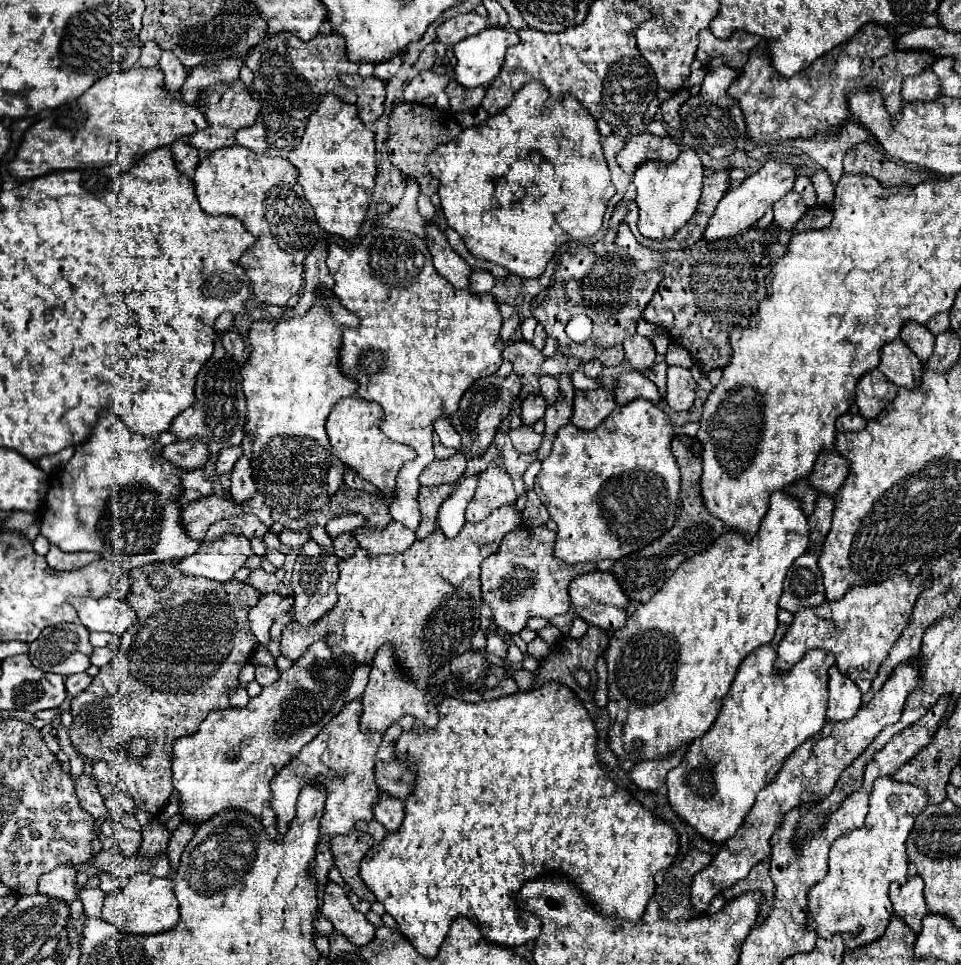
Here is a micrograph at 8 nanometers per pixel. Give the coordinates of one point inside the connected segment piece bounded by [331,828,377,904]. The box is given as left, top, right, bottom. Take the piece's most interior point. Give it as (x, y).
(348, 849)

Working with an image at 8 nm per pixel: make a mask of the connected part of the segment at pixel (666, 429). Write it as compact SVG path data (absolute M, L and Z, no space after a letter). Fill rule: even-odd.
M635 398L633 402L629 402L627 406L617 408L609 418L603 420L603 424L595 430L581 430L575 424L565 424L561 426L561 430L557 430L555 440L553 440L553 448L551 454L541 462L541 472L535 478L535 492L541 498L543 506L547 508L551 520L555 520L557 524L557 540L555 540L555 556L567 564L577 564L577 562L599 562L605 558L611 560L619 560L639 548L643 548L645 544L653 542L655 538L659 538L661 534L665 534L677 516L677 498L679 498L679 468L675 464L675 456L671 456L671 438L673 436L686 435L695 437L699 430L699 423L693 422L685 424L685 426L671 426L669 418L665 416L663 410L659 410L655 404L651 404L645 398Z

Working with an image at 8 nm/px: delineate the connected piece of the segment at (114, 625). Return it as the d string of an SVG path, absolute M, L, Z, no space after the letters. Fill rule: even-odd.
M105 596L101 600L69 598L69 604L75 606L79 620L91 632L107 630L107 632L121 636L137 620L135 610L129 608L125 600L117 600L117 598L111 598L111 596Z

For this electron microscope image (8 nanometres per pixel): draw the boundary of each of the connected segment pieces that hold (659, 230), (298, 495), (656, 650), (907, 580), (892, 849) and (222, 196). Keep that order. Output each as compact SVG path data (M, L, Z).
M683 150L675 162L643 162L635 174L633 184L637 188L637 206L639 206L639 232L647 238L663 240L671 238L697 210L701 198L701 180L703 164L695 150Z
M319 286L315 290L313 306L303 316L279 322L255 320L249 328L249 340L253 352L241 370L243 392L247 396L245 432L253 436L253 458L251 458L253 478L257 490L265 494L265 504L269 508L271 502L275 502L277 510L283 514L303 510L301 506L307 506L307 510L319 510L343 484L345 464L333 454L329 446L329 438L325 434L325 422L331 408L341 398L357 394L357 382L345 378L339 370L341 368L339 350L341 350L341 332L345 328L357 328L359 324L361 324L359 318L353 312L345 310L329 288Z
M779 490L779 492L775 492L771 496L771 504L769 504L769 510L767 510L761 522L760 531L753 538L747 540L745 534L741 534L739 530L727 528L713 542L713 546L707 546L705 552L695 554L693 558L687 558L685 562L681 562L679 570L669 578L669 582L665 582L665 586L657 594L653 594L653 598L649 602L637 606L635 612L631 616L627 616L627 624L621 630L613 632L613 636L609 640L609 648L605 652L607 668L609 668L607 712L609 712L609 718L611 718L611 724L609 724L609 746L619 758L641 758L641 760L659 758L659 756L665 756L667 752L677 750L683 742L691 742L691 740L699 738L701 734L705 734L713 726L713 722L717 720L717 714L719 714L719 710L723 706L723 698L727 696L727 692L731 688L731 682L735 680L735 674L737 674L739 664L743 662L743 658L747 654L751 654L757 646L767 644L767 642L773 640L775 630L777 630L777 610L779 610L779 598L783 594L783 580L785 580L787 570L795 562L795 558L805 554L805 550L809 546L809 520L805 516L803 508L801 508L801 502L795 496L785 494L783 490Z
M901 574L879 584L855 586L841 600L825 600L821 606L801 608L795 614L785 638L777 646L777 668L789 670L807 650L819 648L837 656L835 664L847 678L873 680L879 666L887 658L889 648L909 624L917 596L923 590L923 582L923 574Z
M881 776L873 784L871 808L865 826L837 838L829 854L829 872L809 890L807 926L823 938L839 934L847 948L865 946L883 936L893 906L889 902L889 884L907 880L905 840L921 810L929 804L927 790L915 784L897 782L893 776Z
M229 146L219 148L211 152L207 158L203 158L195 170L193 176L195 194L199 198L201 208L207 214L227 214L235 216L243 222L247 232L253 234L255 244L247 250L247 254L241 256L239 266L245 270L245 276L251 280L253 296L259 302L279 304L285 306L291 296L297 294L297 290L303 286L303 260L319 240L319 224L315 218L315 212L311 204L303 196L303 188L297 182L297 170L295 166L285 158L271 158L271 156L259 156L243 146Z

